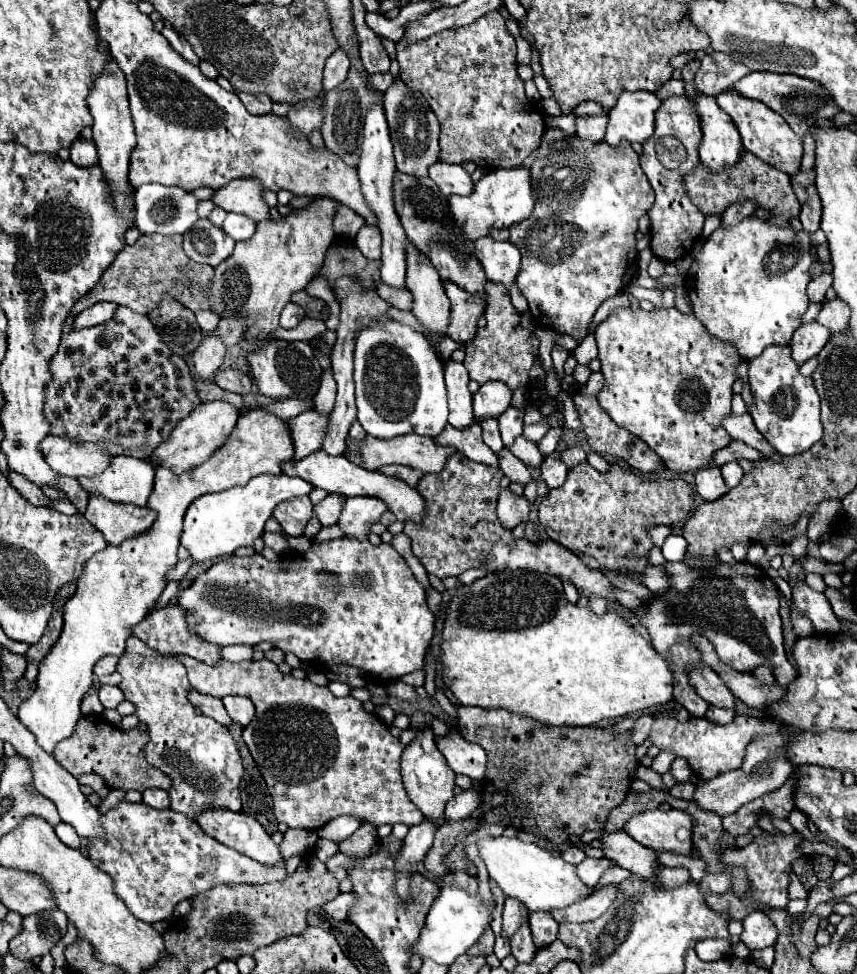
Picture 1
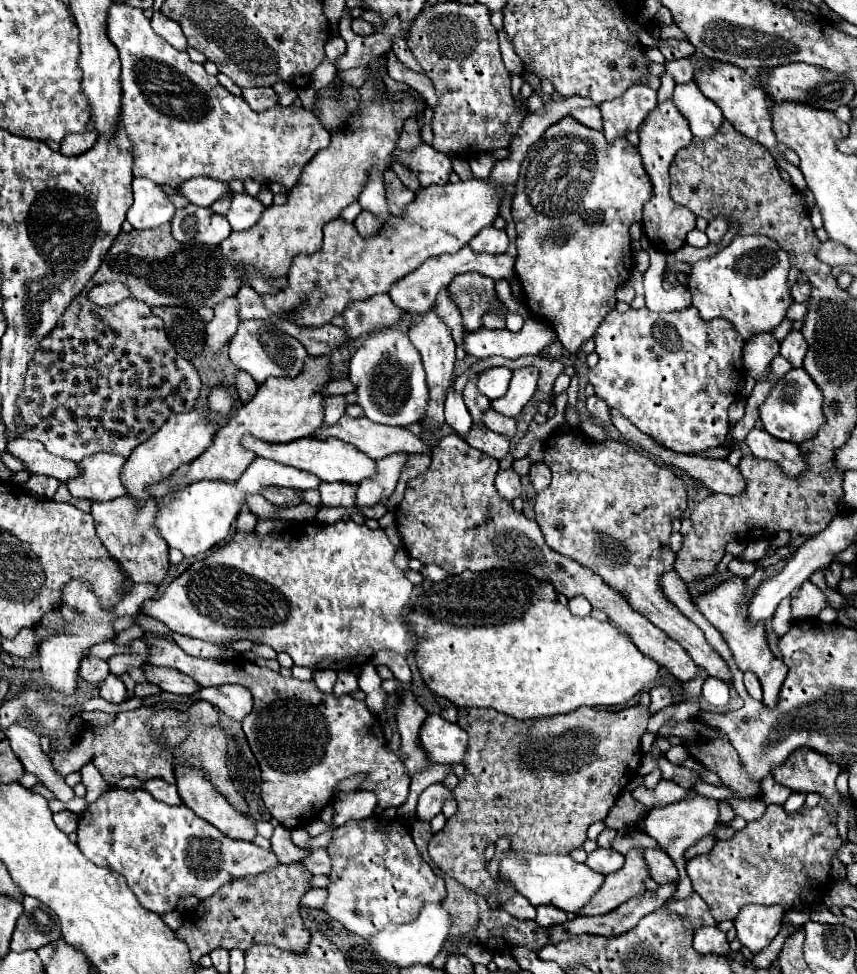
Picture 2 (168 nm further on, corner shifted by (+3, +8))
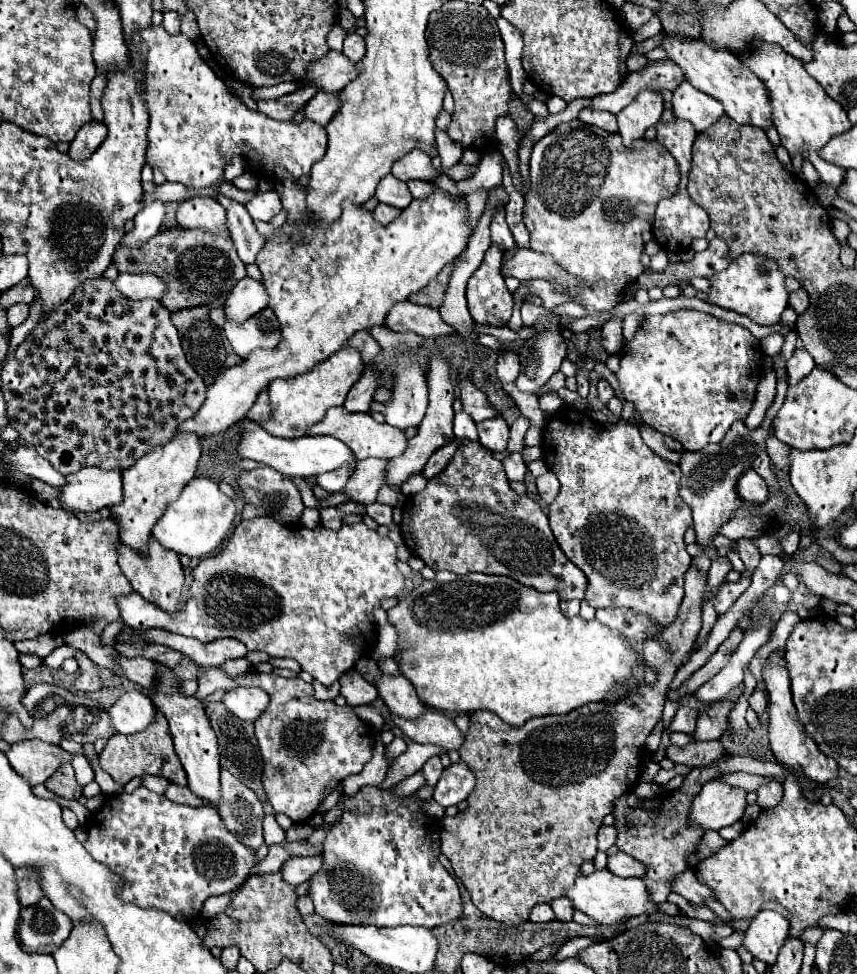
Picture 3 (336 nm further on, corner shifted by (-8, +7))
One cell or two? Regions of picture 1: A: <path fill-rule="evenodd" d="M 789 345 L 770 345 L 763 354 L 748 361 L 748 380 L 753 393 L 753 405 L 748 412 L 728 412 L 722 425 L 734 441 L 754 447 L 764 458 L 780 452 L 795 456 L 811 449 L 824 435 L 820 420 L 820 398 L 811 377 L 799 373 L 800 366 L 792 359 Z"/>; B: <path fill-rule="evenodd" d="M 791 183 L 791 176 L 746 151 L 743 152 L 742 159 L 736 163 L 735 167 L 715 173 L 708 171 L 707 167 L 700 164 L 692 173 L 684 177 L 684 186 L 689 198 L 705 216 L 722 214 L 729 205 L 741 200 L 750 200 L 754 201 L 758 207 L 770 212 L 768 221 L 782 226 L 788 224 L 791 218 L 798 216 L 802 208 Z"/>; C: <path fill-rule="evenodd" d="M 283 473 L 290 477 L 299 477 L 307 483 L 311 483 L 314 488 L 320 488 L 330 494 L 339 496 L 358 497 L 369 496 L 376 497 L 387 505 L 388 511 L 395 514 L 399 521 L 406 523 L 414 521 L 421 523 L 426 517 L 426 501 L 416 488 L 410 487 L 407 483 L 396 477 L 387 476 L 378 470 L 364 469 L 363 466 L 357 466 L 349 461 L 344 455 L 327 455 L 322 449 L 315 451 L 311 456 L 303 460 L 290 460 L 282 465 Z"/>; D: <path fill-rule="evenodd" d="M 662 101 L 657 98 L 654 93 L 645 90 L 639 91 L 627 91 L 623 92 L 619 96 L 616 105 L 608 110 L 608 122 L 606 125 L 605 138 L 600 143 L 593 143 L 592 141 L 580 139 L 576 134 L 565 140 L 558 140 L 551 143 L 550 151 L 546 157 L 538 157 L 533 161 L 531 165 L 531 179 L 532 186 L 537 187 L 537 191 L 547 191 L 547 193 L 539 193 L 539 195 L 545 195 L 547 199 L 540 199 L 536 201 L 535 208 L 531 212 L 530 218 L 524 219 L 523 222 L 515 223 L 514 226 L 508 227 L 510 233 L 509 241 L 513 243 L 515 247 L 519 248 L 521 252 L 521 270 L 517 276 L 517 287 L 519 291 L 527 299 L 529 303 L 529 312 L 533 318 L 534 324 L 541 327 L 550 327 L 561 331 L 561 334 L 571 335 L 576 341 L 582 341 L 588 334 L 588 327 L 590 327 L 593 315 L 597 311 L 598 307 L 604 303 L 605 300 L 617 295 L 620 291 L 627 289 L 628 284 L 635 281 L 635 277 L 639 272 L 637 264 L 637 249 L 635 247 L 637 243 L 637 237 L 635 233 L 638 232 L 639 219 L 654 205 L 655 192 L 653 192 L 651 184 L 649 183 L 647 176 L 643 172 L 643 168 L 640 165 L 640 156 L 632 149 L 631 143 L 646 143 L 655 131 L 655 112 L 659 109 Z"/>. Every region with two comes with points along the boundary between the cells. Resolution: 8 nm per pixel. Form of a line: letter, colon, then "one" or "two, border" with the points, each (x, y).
A: two, border (748, 411), (758, 432), (776, 451)
B: one
C: one
D: two, border (604, 141), (615, 145), (621, 139), (625, 139), (630, 144)

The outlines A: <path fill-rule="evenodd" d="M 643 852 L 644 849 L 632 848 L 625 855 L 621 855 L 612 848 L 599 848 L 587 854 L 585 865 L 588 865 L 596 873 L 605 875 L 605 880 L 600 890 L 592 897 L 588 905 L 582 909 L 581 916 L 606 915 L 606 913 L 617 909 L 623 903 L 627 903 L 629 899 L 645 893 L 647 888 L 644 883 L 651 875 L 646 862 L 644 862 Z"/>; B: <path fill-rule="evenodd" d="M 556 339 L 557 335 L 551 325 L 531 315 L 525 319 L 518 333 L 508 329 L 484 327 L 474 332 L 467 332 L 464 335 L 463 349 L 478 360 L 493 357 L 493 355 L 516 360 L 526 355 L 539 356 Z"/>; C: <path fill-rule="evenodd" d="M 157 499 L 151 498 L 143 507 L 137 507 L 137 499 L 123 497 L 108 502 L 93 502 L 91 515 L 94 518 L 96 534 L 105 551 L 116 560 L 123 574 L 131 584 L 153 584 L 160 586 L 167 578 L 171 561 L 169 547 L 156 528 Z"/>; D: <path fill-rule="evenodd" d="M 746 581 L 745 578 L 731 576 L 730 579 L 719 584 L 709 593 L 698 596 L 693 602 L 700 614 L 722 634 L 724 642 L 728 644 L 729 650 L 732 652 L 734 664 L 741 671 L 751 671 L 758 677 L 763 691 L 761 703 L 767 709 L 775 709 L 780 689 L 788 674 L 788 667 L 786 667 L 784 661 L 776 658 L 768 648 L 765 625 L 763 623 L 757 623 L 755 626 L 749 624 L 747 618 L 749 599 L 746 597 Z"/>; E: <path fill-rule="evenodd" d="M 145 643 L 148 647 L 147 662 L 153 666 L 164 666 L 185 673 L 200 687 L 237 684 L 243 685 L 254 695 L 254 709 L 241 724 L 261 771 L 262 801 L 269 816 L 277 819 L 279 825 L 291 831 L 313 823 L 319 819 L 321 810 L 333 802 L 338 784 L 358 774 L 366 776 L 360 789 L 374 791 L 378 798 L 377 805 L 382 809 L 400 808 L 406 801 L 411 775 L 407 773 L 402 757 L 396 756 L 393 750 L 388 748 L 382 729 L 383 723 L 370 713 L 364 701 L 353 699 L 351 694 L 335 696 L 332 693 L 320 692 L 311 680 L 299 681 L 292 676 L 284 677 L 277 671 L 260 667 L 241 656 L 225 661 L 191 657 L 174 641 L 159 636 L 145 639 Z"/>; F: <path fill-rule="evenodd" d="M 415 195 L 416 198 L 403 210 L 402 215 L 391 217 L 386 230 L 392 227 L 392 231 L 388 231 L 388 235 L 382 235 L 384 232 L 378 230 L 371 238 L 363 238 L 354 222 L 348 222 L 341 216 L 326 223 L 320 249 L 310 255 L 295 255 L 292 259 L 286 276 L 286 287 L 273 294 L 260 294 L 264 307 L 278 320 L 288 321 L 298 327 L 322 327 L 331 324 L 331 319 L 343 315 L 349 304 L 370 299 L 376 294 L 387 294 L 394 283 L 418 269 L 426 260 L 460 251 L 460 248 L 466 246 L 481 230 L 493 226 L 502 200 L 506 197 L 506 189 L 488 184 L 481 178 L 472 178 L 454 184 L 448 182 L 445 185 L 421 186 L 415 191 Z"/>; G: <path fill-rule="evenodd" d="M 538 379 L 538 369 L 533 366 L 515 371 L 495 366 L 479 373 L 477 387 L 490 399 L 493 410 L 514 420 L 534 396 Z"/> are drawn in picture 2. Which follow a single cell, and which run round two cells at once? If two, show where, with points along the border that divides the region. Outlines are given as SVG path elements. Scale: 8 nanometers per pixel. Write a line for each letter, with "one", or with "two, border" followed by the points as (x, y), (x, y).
A: two, border (624, 855), (623, 864), (617, 870), (605, 876)
B: one
C: one
D: one
E: one
F: one
G: two, border (513, 371), (505, 392), (491, 401)

